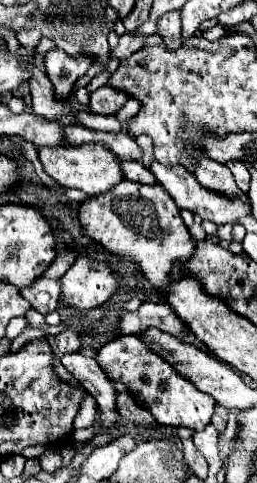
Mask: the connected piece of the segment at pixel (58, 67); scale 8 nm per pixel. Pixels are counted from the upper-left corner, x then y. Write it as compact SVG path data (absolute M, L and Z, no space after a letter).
M53 49L45 57L47 77L53 83L57 97L61 97L61 99L71 97L77 79L83 77L89 67L91 67L89 57L71 57L61 49Z

